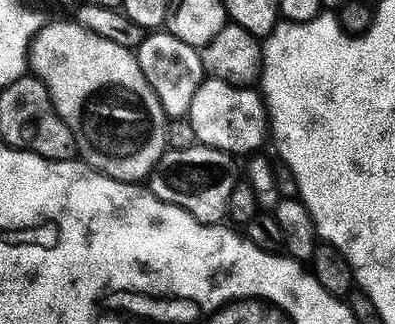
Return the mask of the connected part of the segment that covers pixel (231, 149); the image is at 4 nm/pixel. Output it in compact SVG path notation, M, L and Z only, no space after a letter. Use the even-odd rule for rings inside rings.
M206 77L195 92L195 100L187 115L191 128L195 128L198 143L222 150L234 156L252 155L270 137L270 114L264 97L256 89L232 86L218 78ZM253 150L253 151L252 151Z

